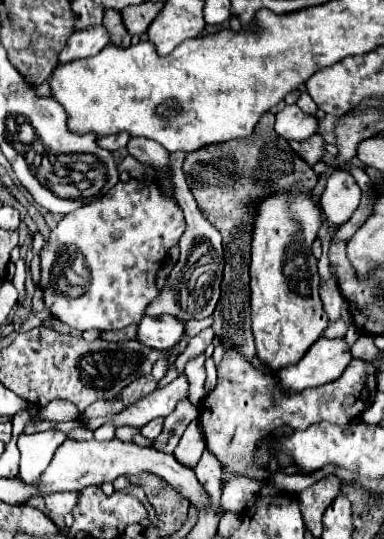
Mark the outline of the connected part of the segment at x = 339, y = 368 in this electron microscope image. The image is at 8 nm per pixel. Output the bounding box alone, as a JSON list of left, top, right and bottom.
[277,337,351,391]

